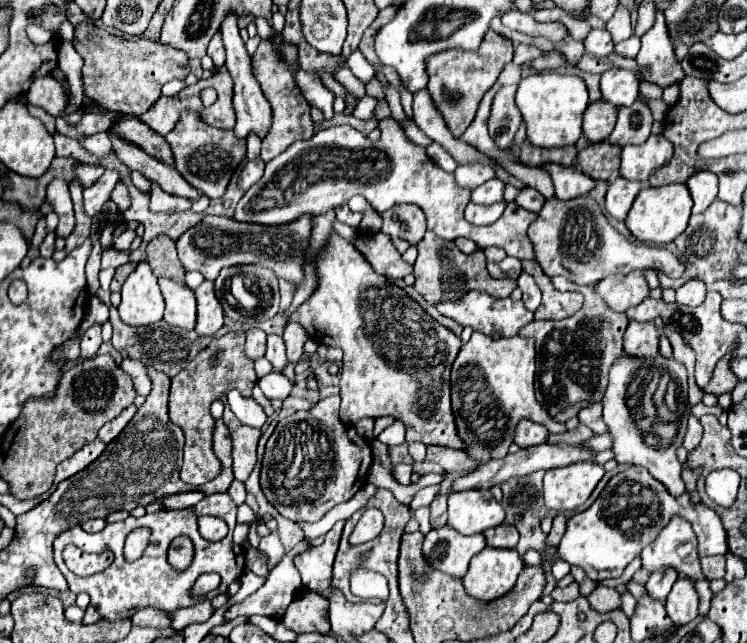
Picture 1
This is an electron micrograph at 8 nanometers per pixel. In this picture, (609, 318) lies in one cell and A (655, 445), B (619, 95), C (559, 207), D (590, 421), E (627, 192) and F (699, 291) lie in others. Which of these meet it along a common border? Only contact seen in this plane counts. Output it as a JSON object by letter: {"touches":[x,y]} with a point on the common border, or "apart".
{"A":{"touches":[608,375]},"B":"apart","C":{"touches":[572,280]},"D":{"touches":[587,406]},"E":"apart","F":"apart"}

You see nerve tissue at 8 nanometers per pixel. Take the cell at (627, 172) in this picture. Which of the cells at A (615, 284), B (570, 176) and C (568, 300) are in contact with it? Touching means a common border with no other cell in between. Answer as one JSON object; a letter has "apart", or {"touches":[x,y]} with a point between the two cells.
{"A":"apart","B":"apart","C":"apart"}

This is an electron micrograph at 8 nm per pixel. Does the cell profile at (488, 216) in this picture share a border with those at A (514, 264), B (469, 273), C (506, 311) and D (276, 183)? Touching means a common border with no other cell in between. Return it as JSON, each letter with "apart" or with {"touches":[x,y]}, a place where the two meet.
{"A":"apart","B":"apart","C":"apart","D":{"touches":[481,225]}}

